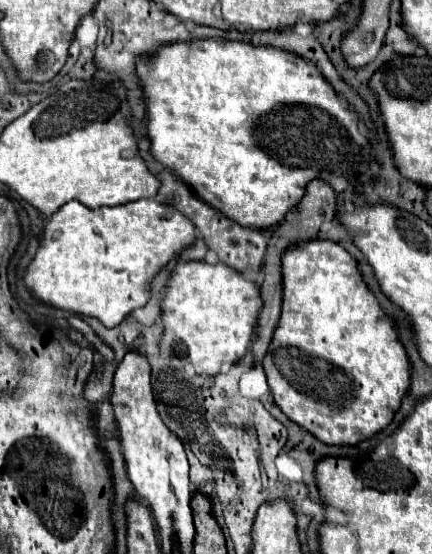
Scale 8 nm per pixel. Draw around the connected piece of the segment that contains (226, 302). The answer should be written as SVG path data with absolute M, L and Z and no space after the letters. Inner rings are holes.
M189 261L177 263L167 291L163 295L165 311L163 311L163 337L161 337L161 351L163 355L175 355L183 363L191 365L199 375L217 375L223 367L237 363L249 349L253 329L257 325L257 315L263 307L263 299L259 287L249 281L243 273L227 267L225 263L207 265L205 261Z

